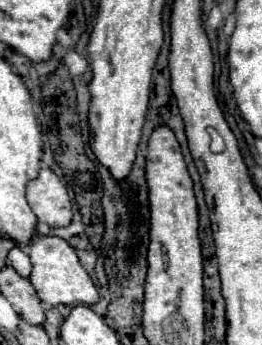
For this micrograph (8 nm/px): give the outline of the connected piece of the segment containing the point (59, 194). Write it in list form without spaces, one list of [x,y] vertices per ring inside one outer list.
[[[41,169],[39,177],[27,183],[27,203],[39,221],[49,227],[71,223],[71,201],[65,185],[51,169]]]

